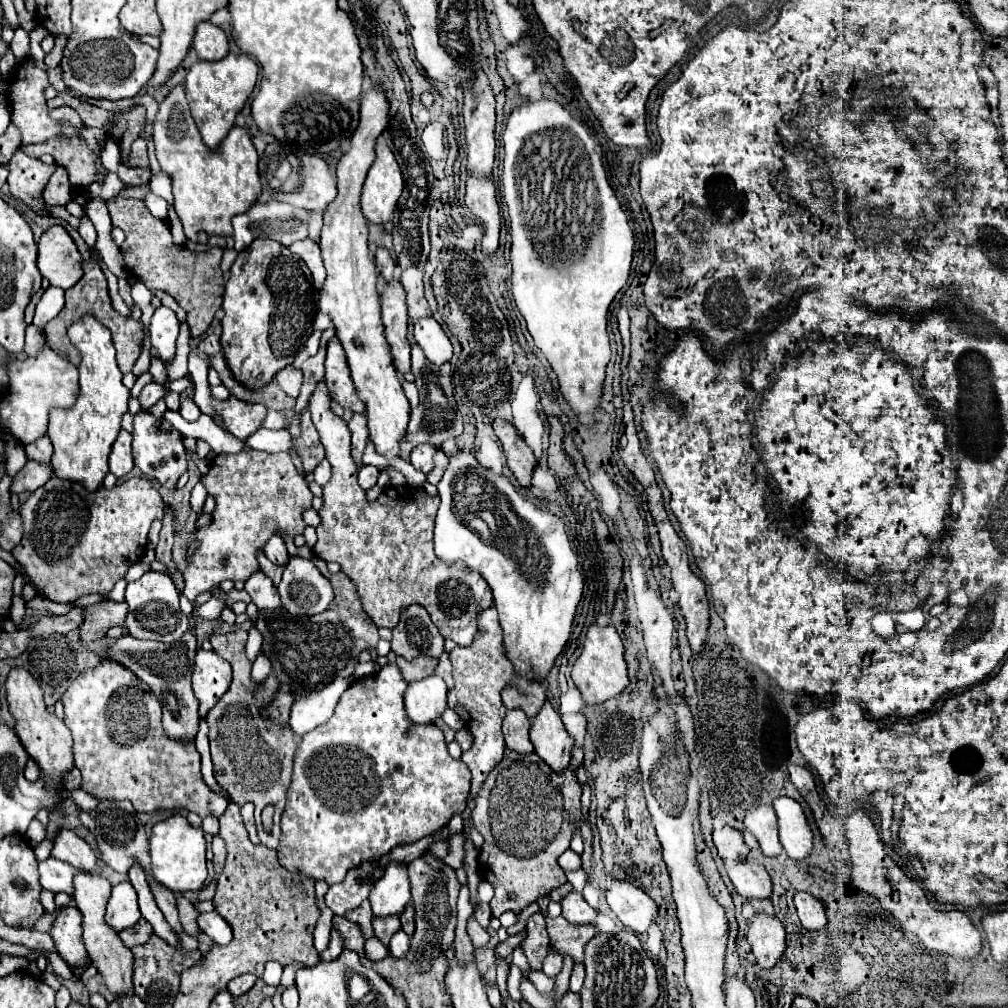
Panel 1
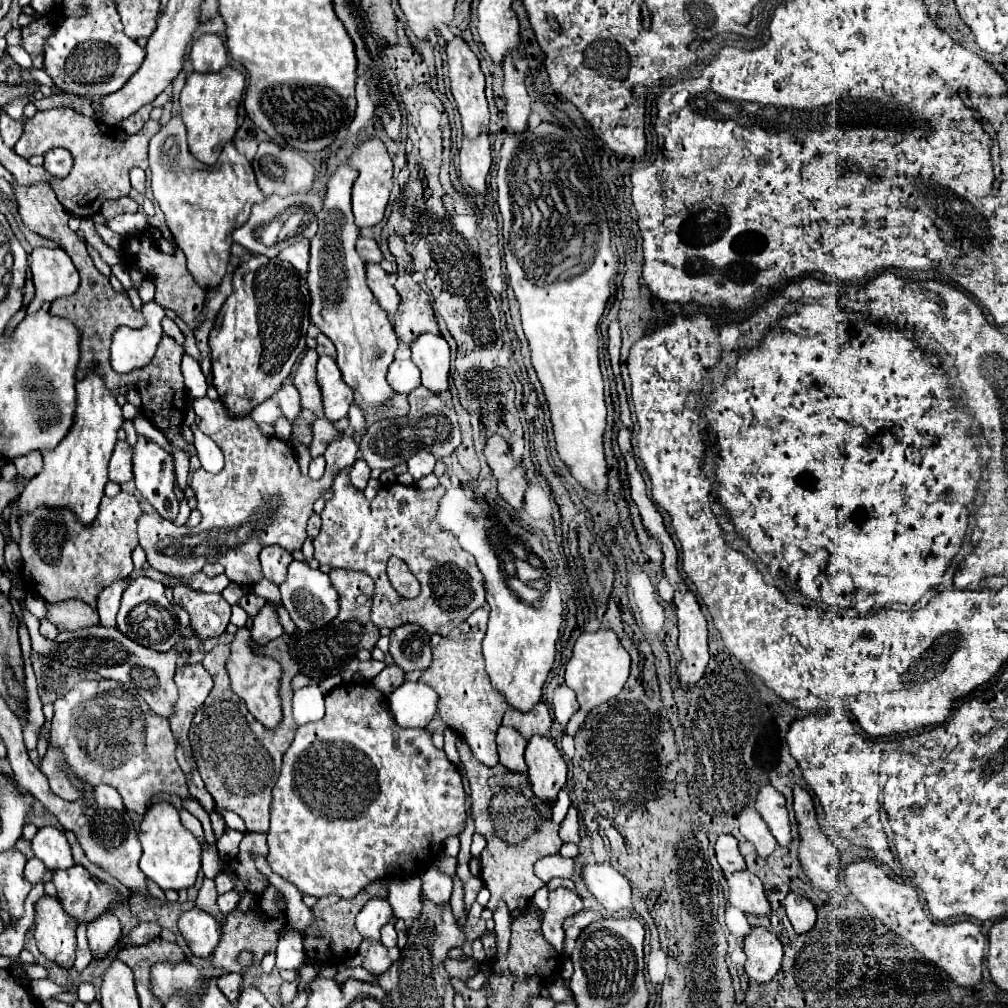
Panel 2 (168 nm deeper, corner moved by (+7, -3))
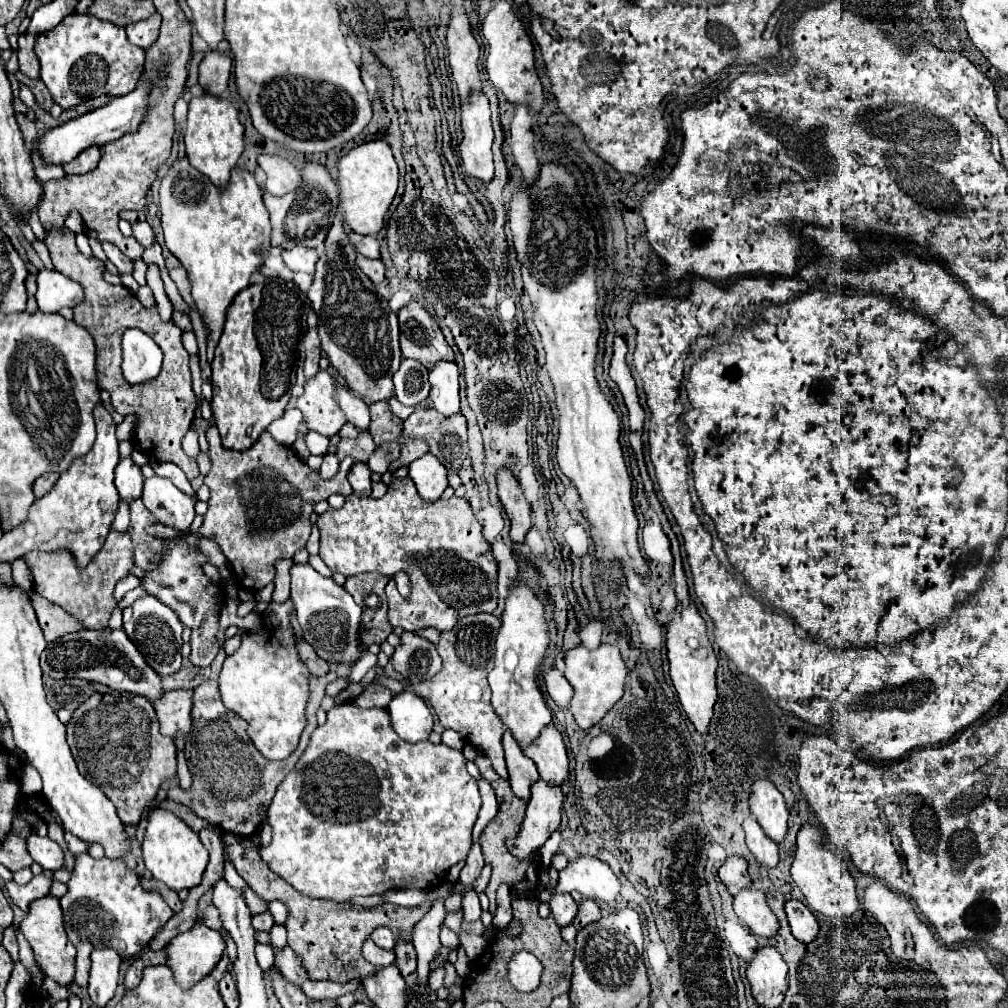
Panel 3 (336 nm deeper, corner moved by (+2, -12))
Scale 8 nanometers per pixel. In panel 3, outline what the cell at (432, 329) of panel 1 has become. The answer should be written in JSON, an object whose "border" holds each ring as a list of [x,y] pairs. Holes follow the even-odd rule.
{"border":[[[437,362],[429,372],[433,406],[443,416],[453,416],[459,412],[459,370],[455,362]]]}

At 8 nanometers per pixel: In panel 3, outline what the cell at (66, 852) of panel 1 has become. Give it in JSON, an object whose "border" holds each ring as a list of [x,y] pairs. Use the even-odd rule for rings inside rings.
{"border":[[[31,834],[27,838],[27,852],[45,870],[59,870],[63,866],[63,850],[49,836],[41,838],[39,834]]]}

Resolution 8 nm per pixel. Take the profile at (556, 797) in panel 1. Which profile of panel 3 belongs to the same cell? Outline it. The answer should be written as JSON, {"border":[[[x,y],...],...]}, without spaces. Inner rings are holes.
{"border":[[[481,754],[481,756],[475,760],[475,764],[479,766],[481,776],[493,786],[495,796],[497,796],[497,804],[499,804],[499,812],[497,812],[497,816],[485,826],[485,830],[483,830],[481,838],[479,838],[481,848],[483,848],[485,862],[489,862],[489,864],[493,866],[491,880],[489,880],[489,886],[487,886],[485,894],[487,894],[487,898],[489,898],[489,902],[491,902],[491,908],[489,908],[489,910],[495,912],[495,892],[497,892],[497,888],[499,888],[501,882],[507,882],[511,888],[515,888],[517,894],[525,894],[525,896],[531,892],[531,888],[537,888],[539,860],[537,860],[537,854],[535,854],[533,858],[527,858],[527,860],[519,862],[517,858],[513,858],[513,856],[507,852],[507,848],[505,848],[505,840],[511,838],[511,836],[517,836],[517,834],[519,834],[519,828],[521,828],[519,824],[521,824],[521,820],[523,820],[523,816],[525,816],[525,806],[527,806],[527,802],[521,800],[521,798],[517,798],[517,796],[511,792],[509,782],[503,780],[501,776],[497,776],[497,772],[493,772],[493,766],[489,764],[489,758],[487,758],[485,754]],[[529,872],[531,872],[531,876],[529,876]]]}

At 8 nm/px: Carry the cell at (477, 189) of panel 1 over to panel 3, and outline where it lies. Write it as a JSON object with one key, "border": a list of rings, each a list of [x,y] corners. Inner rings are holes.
{"border":[[[471,92],[469,100],[461,104],[461,132],[463,140],[459,152],[465,170],[483,182],[489,182],[493,178],[493,128],[489,102],[483,92]]]}

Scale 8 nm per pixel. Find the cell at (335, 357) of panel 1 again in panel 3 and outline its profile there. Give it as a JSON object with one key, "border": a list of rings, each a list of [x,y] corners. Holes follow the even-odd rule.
{"border":[[[317,372],[305,382],[305,392],[297,398],[295,408],[303,412],[303,422],[309,432],[335,436],[345,424],[345,416],[333,398],[333,376]]]}

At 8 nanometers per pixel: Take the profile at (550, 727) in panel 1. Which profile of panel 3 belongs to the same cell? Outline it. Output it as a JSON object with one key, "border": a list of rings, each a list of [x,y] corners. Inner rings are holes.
{"border":[[[539,780],[531,788],[531,800],[527,804],[521,830],[515,838],[507,840],[509,852],[517,860],[525,860],[535,854],[545,840],[559,828],[563,808],[563,794],[559,786]]]}

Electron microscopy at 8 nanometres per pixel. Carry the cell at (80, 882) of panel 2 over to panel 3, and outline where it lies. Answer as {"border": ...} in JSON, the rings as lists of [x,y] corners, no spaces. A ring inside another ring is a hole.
{"border":[[[87,852],[79,854],[67,886],[69,892],[61,898],[61,908],[65,932],[77,948],[77,972],[73,980],[77,986],[87,986],[93,950],[113,948],[121,960],[135,958],[173,916],[173,910],[165,904],[161,894],[145,892],[141,886],[141,876],[127,868],[123,860],[95,860]]]}

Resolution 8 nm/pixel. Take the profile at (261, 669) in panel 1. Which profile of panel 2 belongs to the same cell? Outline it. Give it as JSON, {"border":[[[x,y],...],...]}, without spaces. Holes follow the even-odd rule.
{"border":[[[270,605],[262,607],[260,613],[254,617],[254,627],[252,627],[252,639],[258,643],[258,645],[266,645],[268,641],[280,637],[284,633],[282,625],[278,623],[278,617],[276,613],[272,611]]]}

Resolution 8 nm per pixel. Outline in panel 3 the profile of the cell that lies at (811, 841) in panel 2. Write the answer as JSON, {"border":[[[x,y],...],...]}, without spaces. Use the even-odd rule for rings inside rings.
{"border":[[[805,824],[801,828],[801,832],[797,834],[797,852],[795,852],[795,860],[791,864],[791,876],[797,884],[797,888],[801,890],[801,894],[805,896],[807,904],[815,912],[829,916],[829,918],[851,916],[857,912],[859,898],[857,898],[855,882],[853,882],[849,868],[833,852],[823,848],[821,832],[811,824]]]}

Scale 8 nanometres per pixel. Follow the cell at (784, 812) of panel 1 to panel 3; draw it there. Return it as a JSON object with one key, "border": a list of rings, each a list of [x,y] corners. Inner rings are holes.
{"border":[[[769,780],[753,782],[749,796],[749,810],[763,828],[763,832],[779,844],[787,832],[789,810],[785,806],[781,792],[775,788],[773,782]]]}

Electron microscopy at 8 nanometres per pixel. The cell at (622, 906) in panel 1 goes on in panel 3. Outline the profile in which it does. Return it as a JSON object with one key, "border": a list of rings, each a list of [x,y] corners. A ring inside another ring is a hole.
{"border":[[[577,856],[575,860],[571,860],[567,864],[567,868],[563,868],[559,872],[559,884],[553,892],[543,890],[539,894],[539,900],[547,902],[551,900],[553,894],[559,892],[573,892],[577,890],[581,896],[585,898],[595,898],[599,902],[615,902],[621,884],[617,880],[617,876],[613,874],[613,870],[609,868],[609,864],[601,862],[595,856]]]}

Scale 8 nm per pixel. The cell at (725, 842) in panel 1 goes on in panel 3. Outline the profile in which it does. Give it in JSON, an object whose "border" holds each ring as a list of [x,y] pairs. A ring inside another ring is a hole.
{"border":[[[731,856],[719,868],[719,878],[727,888],[749,888],[751,878],[747,872],[747,862],[741,856]]]}

